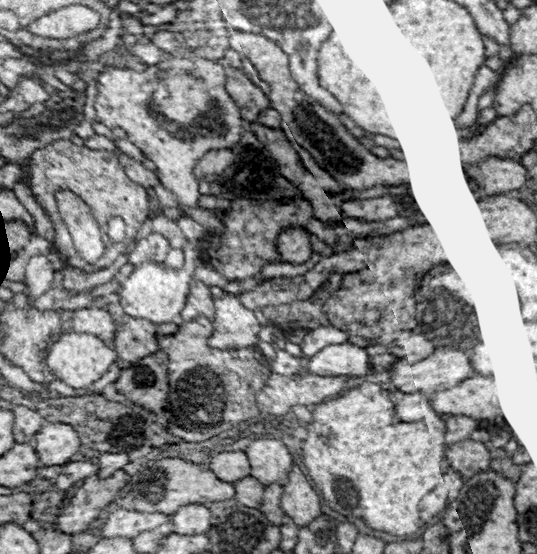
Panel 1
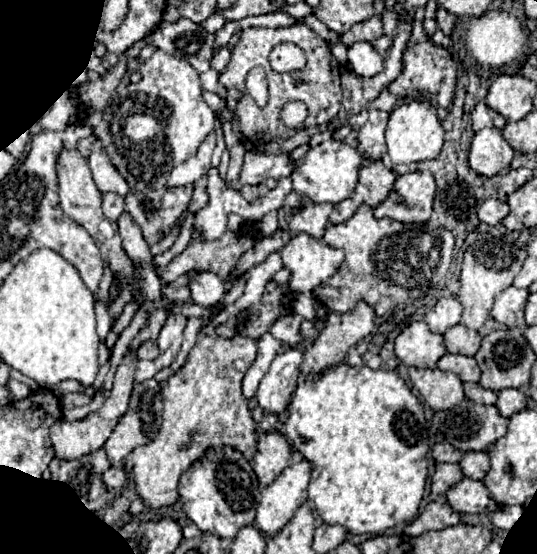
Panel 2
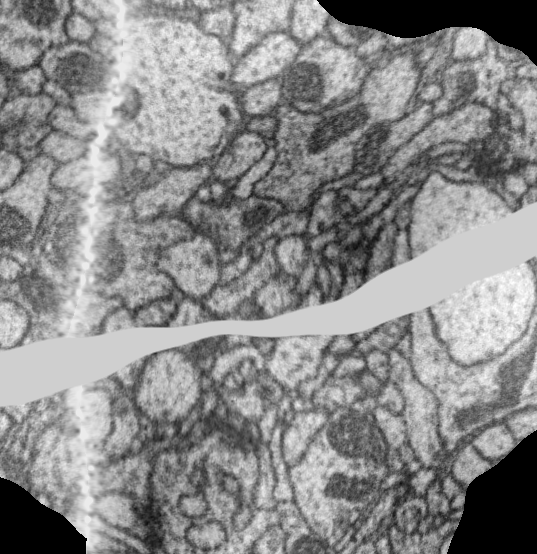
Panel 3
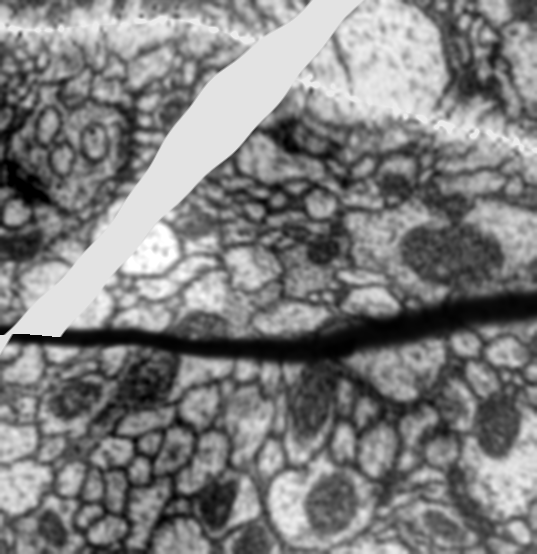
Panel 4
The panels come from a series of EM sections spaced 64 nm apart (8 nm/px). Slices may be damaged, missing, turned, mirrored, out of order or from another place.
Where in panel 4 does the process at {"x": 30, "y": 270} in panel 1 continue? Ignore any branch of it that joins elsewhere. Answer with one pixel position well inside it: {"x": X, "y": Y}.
{"x": 16, "y": 213}

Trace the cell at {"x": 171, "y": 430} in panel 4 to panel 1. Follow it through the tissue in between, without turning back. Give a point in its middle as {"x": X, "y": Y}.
{"x": 176, "y": 548}

